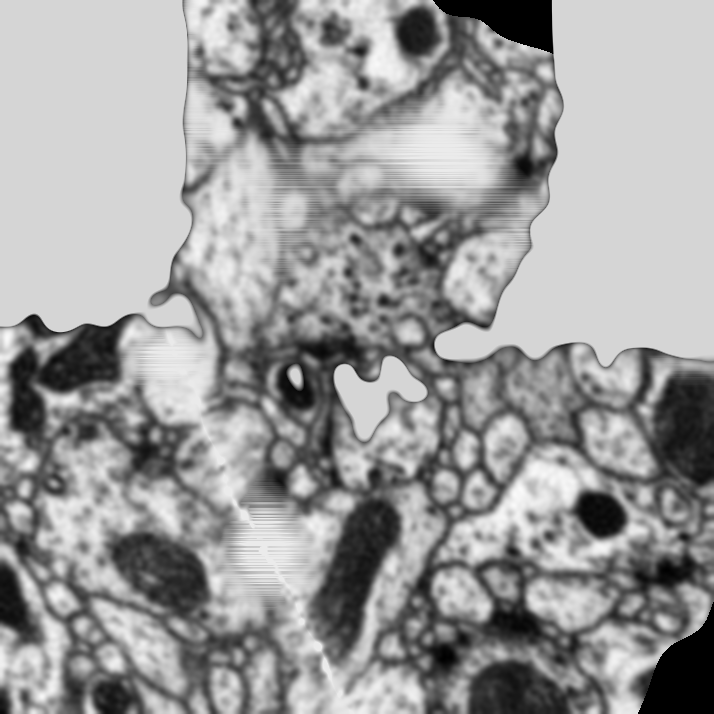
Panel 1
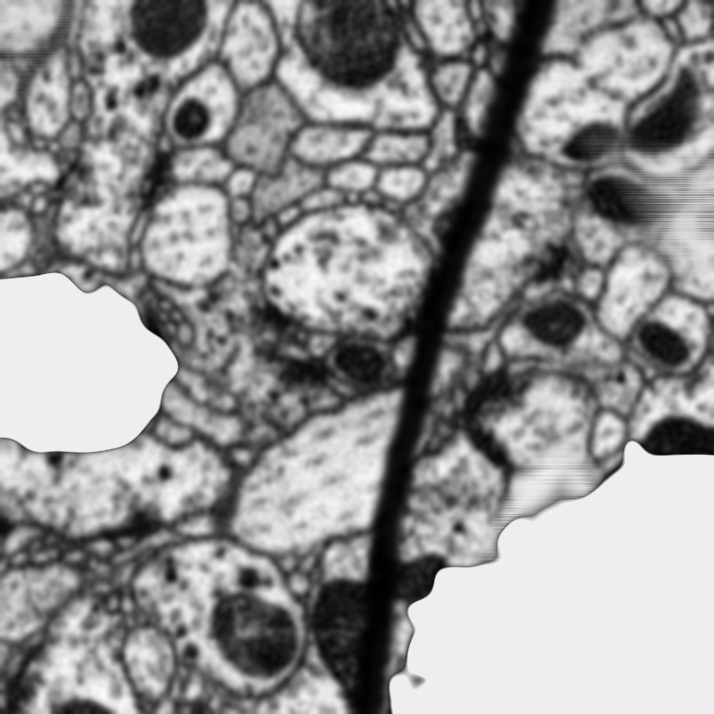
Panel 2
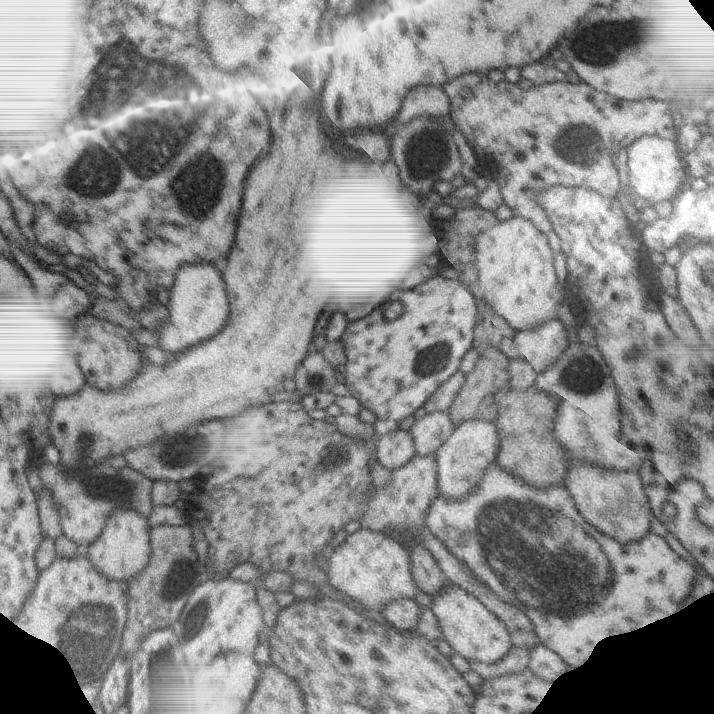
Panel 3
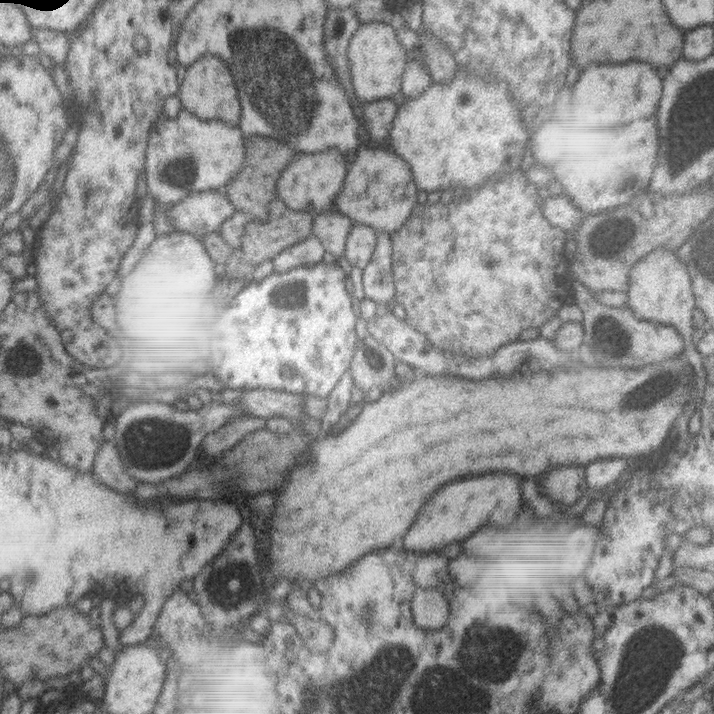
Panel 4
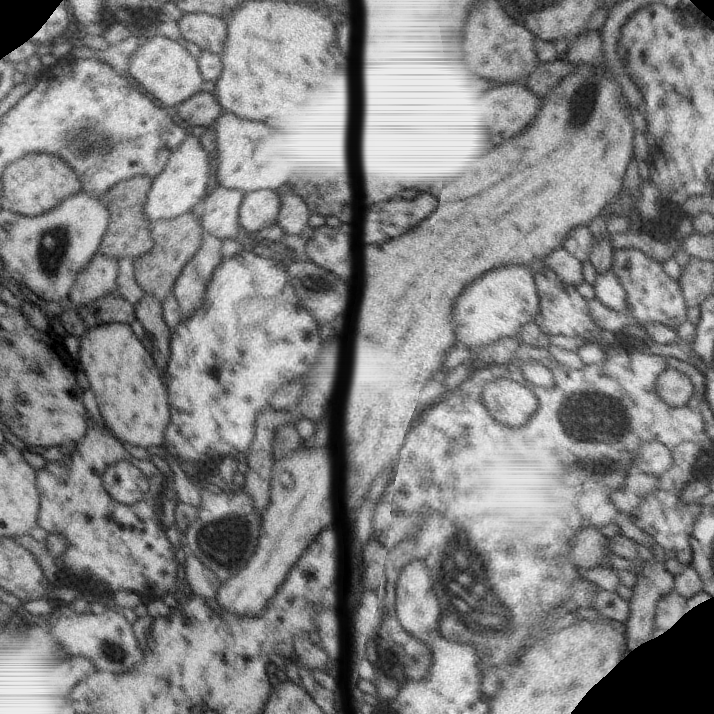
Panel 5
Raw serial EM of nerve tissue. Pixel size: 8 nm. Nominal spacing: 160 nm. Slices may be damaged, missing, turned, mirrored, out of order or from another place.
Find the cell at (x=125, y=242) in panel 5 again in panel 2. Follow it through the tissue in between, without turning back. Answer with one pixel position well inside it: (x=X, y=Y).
(x=268, y=120)

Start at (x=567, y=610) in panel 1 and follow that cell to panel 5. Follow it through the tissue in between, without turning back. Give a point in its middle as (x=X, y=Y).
(x=159, y=63)

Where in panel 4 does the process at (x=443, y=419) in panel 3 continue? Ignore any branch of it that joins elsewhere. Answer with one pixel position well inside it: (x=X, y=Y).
(x=332, y=229)

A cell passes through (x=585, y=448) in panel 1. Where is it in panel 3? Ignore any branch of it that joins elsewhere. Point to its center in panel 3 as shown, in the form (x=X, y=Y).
(x=613, y=502)

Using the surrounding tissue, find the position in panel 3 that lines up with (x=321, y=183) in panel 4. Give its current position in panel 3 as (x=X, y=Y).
(x=445, y=479)

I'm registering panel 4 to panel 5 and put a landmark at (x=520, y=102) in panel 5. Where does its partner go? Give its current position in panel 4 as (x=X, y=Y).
(x=649, y=328)

